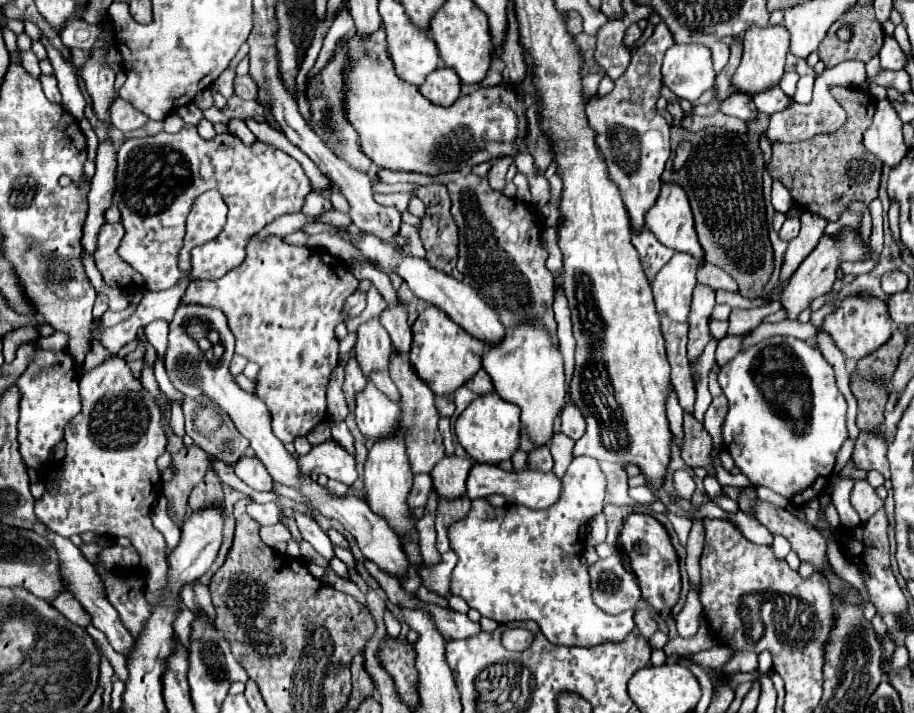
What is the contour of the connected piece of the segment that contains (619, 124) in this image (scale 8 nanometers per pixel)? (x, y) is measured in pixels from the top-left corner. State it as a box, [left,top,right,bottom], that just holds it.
[586,23,674,229]

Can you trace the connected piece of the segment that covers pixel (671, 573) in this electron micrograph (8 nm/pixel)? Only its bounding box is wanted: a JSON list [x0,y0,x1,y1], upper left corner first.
[620,513,680,611]

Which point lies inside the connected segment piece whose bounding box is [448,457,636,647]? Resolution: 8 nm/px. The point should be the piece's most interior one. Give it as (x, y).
(514, 563)

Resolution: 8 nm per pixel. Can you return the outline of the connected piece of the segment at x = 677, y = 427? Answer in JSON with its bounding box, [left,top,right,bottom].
[666,393,684,445]

